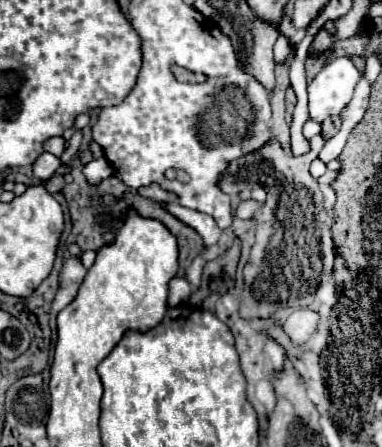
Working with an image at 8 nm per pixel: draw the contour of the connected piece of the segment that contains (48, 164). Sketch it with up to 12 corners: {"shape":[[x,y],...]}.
{"shape":[[42,153],[32,165],[34,177],[50,179],[60,165],[52,153]]}

